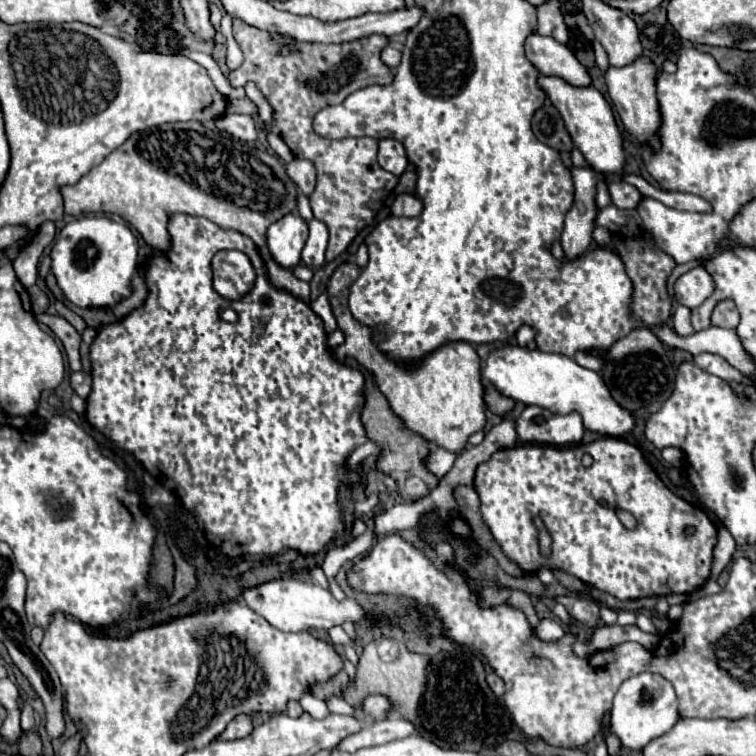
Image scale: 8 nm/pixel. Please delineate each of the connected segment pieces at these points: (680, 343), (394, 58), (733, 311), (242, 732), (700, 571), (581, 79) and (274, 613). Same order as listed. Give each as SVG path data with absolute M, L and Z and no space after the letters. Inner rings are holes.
M667 324L663 326L647 326L655 336L659 336L659 340L671 348L681 348L681 350L687 350L691 354L701 354L701 352L713 352L713 354L721 354L721 356L727 356L729 362L737 368L737 370L743 370L745 364L745 354L749 354L735 330L727 330L727 328L717 328L717 326L711 326L709 330L701 330L701 332L695 332L691 336L677 336Z
M389 44L389 46L385 46L383 52L381 52L381 60L385 62L385 66L389 66L389 68L393 70L393 68L397 68L399 62L401 62L401 52Z
M721 300L711 316L711 324L737 324L739 312L731 300Z
M239 714L237 718L233 718L225 732L219 736L221 740L239 740L239 738L245 738L249 736L253 730L253 722L251 722L251 716L249 714Z
M605 438L605 440L597 440L597 442L591 442L591 444L575 444L575 446L535 446L535 444L517 444L515 448L505 448L505 450L499 450L495 452L487 462L483 462L477 472L475 472L475 490L479 494L479 500L481 500L481 518L485 522L485 526L489 528L493 540L499 544L499 548L503 550L503 554L513 560L521 570L533 574L541 568L549 568L549 570L563 570L567 574L573 574L575 578L579 578L581 582L589 584L589 586L595 586L619 600L629 600L629 598L643 598L643 596L669 596L669 594L691 594L693 590L697 590L699 586L703 586L703 582L709 578L711 574L711 562L713 562L713 548L717 544L717 528L713 526L713 522L709 520L709 516L699 510L699 508L693 508L691 504L687 504L683 498L675 496L671 490L665 488L665 484L659 480L659 476L653 472L653 468L647 464L647 460L643 458L643 454L639 452L639 448L619 440L619 438ZM583 454L591 454L593 456L593 464L589 468L585 468L581 464L581 456ZM601 500L605 500L609 504L603 506ZM615 508L623 508L627 512L631 512L635 518L637 518L637 530L627 530L619 518L615 516ZM533 516L541 516L541 520L545 522L551 538L553 538L553 556L551 558L543 558L539 554L539 542L537 542L537 528L533 526ZM687 528L693 528L693 534L687 534Z
M531 34L525 42L525 54L543 76L557 76L571 86L591 86L587 68L567 46L549 36Z
M281 578L257 588L249 588L243 592L245 604L261 614L271 626L283 632L305 632L305 630L329 630L333 626L343 626L345 622L355 628L369 620L367 608L357 604L353 598L337 600L327 588L321 588L313 582L297 580L297 578Z

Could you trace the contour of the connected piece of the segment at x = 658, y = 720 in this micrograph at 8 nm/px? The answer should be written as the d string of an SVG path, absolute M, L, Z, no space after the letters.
M641 672L619 686L613 698L611 728L619 736L623 748L643 750L653 738L659 738L667 730L671 730L673 724L679 720L677 704L677 696L669 680L665 680L661 674Z

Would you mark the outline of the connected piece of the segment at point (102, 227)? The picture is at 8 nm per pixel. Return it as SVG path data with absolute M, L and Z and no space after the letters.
M86 214L65 224L51 248L51 270L65 298L81 308L113 308L131 294L131 278L137 270L137 238L124 222L115 222L104 214Z

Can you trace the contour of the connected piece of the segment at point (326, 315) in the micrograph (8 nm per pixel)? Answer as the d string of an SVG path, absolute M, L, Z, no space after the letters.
M321 294L315 302L311 302L311 308L313 308L315 314L319 314L319 316L323 318L323 322L325 322L325 330L327 330L329 334L337 330L335 316L333 316L333 312L331 312L331 306L329 306L329 300L327 300L325 294Z

